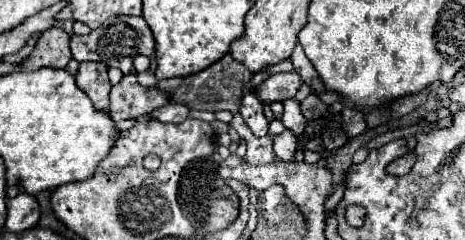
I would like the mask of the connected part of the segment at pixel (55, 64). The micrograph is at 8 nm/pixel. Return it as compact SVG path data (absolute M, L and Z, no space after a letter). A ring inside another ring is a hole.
M52 26L48 28L34 52L30 54L30 70L38 70L38 68L66 68L66 64L70 62L72 54L70 54L70 34L64 32L62 26Z

